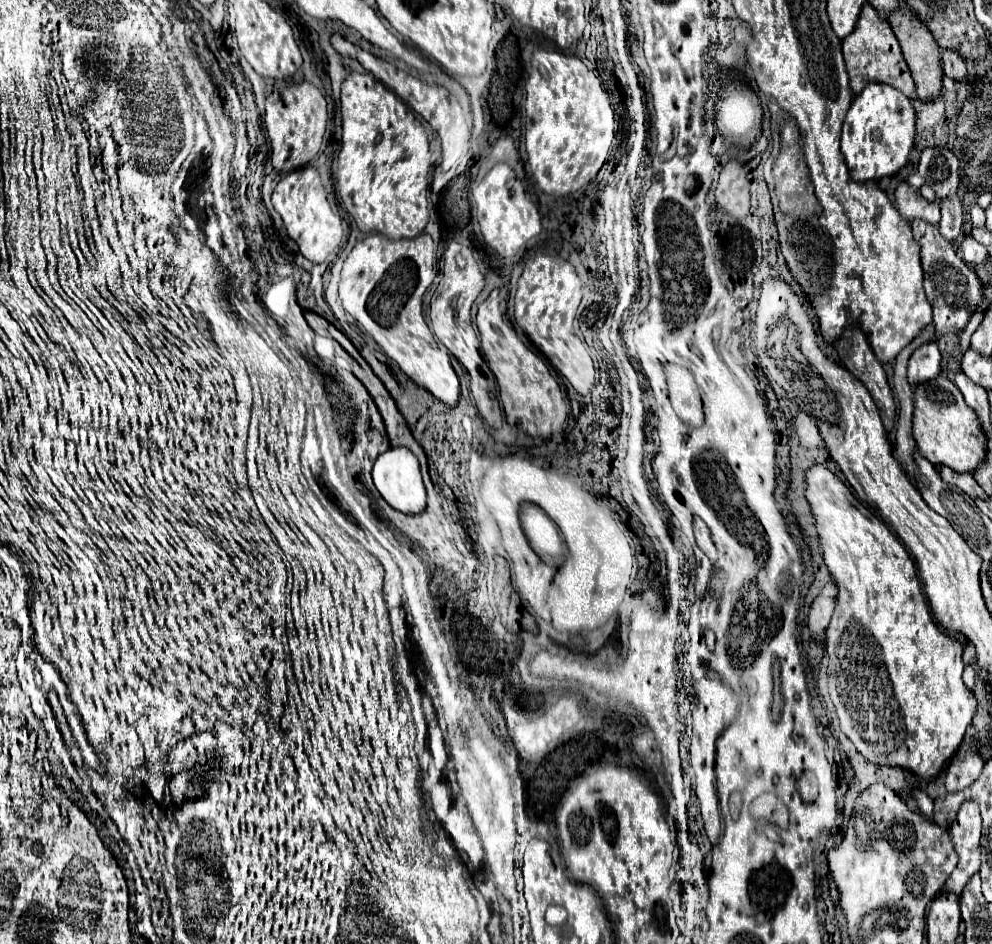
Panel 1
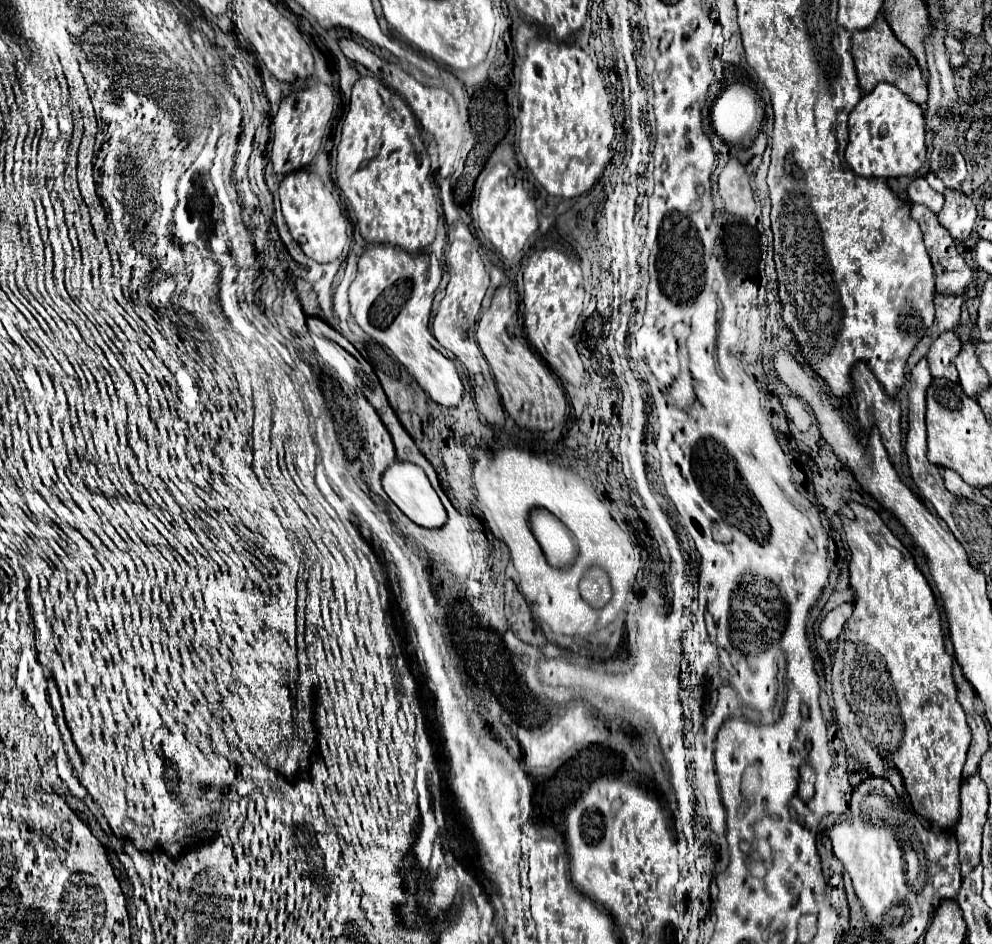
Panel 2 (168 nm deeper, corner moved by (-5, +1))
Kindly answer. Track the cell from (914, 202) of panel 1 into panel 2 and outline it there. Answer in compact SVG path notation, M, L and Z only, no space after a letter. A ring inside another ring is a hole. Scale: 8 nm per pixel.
M916 177L912 179L912 183L908 185L908 197L912 203L922 203L928 209L932 209L934 213L938 213L944 205L944 197L940 193L936 193L924 177Z

